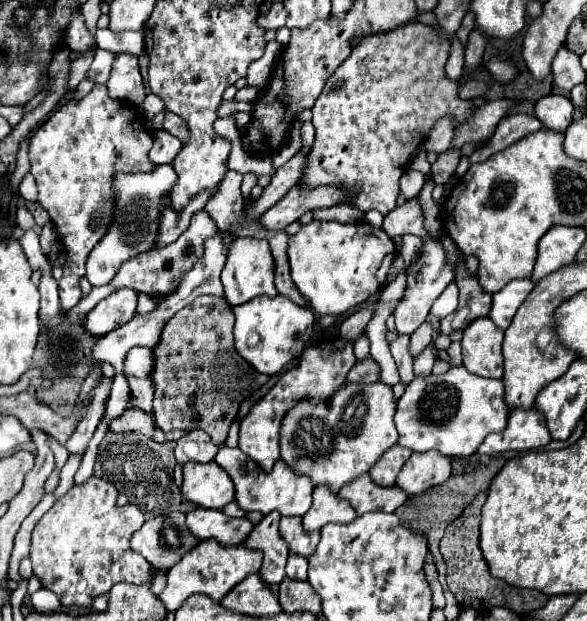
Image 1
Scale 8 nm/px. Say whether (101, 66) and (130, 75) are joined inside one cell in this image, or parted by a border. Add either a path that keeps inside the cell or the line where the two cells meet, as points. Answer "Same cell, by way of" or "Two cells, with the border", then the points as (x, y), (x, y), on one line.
Two cells, with the border (106, 85), (109, 80), (109, 75), (112, 71), (114, 60), (116, 60), (117, 58), (117, 53)

